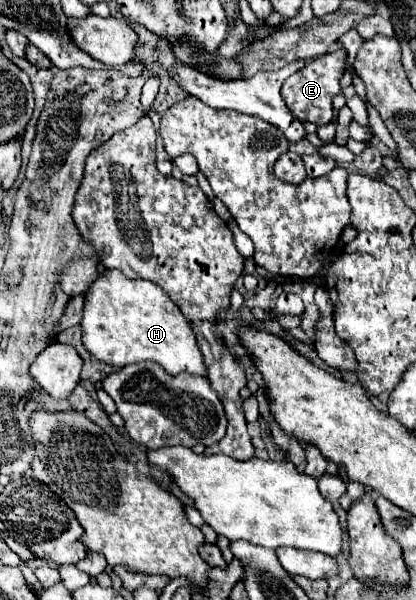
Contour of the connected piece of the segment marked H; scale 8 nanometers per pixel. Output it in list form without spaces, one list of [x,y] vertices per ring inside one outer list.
[[[105,271],[85,291],[85,313],[81,319],[83,345],[91,355],[107,365],[125,367],[153,361],[167,373],[207,375],[207,367],[189,319],[169,299],[169,295],[147,279],[129,279],[121,271]]]

